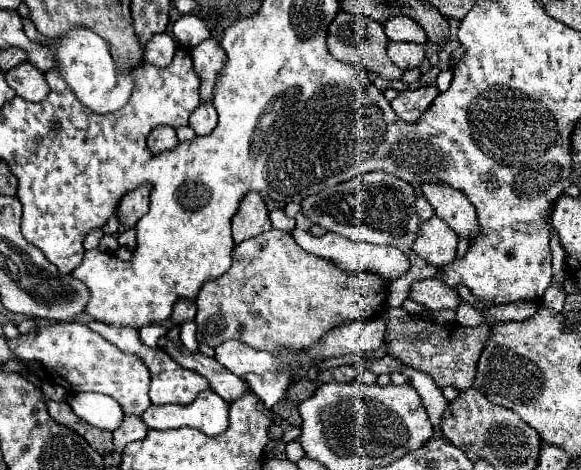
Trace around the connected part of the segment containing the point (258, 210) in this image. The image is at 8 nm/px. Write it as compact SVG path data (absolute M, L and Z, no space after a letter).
M247 193L241 199L237 213L233 215L233 241L239 245L245 239L257 237L271 229L267 207L259 193Z

